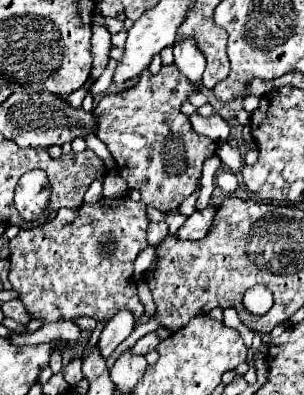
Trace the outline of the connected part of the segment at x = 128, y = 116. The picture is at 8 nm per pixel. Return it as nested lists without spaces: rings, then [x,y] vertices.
[[[171,64],[171,66],[163,66],[157,76],[145,70],[139,76],[139,84],[135,84],[127,92],[101,98],[101,102],[93,110],[99,116],[97,136],[107,144],[109,152],[113,154],[119,174],[127,180],[129,188],[135,188],[141,192],[141,200],[145,204],[155,206],[163,214],[177,210],[177,206],[197,190],[203,162],[217,152],[217,142],[213,142],[207,136],[195,134],[189,124],[189,118],[183,116],[179,110],[181,104],[189,98],[191,90],[195,90],[195,86],[189,84],[189,80],[177,70],[175,64]]]

